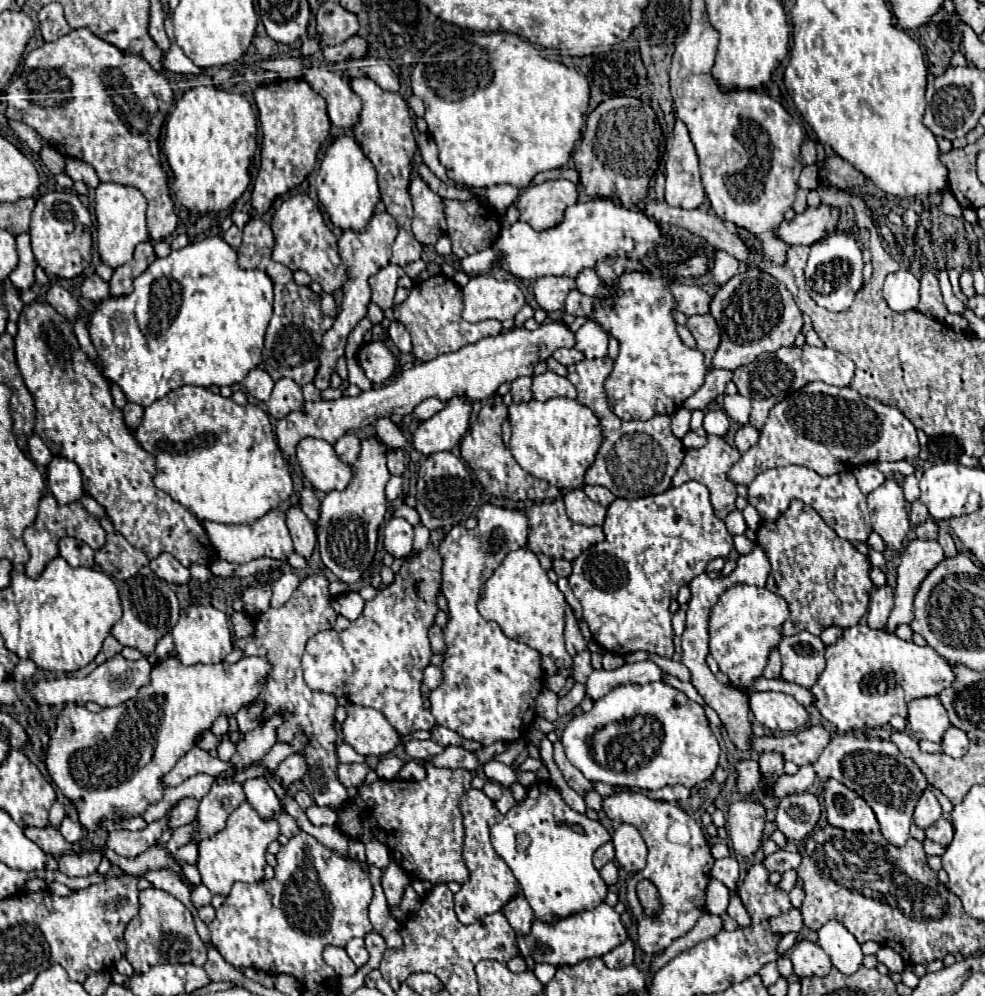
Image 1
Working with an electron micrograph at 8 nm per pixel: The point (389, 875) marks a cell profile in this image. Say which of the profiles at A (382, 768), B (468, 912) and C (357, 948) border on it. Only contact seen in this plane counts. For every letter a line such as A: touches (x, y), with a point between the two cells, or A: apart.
A: apart
B: apart
C: apart

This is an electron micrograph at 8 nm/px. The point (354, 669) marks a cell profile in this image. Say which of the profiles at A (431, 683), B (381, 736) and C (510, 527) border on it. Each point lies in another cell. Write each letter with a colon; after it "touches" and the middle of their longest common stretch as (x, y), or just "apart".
A: touches (421, 681)
B: touches (379, 712)
C: touches (441, 560)

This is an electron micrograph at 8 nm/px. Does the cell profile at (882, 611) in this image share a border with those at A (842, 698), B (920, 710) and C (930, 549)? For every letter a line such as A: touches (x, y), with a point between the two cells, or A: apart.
A: touches (872, 628)
B: apart
C: touches (890, 610)

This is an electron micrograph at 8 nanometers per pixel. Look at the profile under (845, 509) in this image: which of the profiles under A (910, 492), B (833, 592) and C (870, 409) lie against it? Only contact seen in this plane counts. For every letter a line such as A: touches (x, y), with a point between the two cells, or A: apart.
A: apart
B: touches (817, 514)
C: touches (799, 465)

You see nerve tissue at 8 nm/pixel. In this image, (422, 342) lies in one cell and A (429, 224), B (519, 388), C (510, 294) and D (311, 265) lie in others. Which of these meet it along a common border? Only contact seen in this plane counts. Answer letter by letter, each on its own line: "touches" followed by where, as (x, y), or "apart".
A: apart
B: apart
C: touches (468, 320)
D: apart

